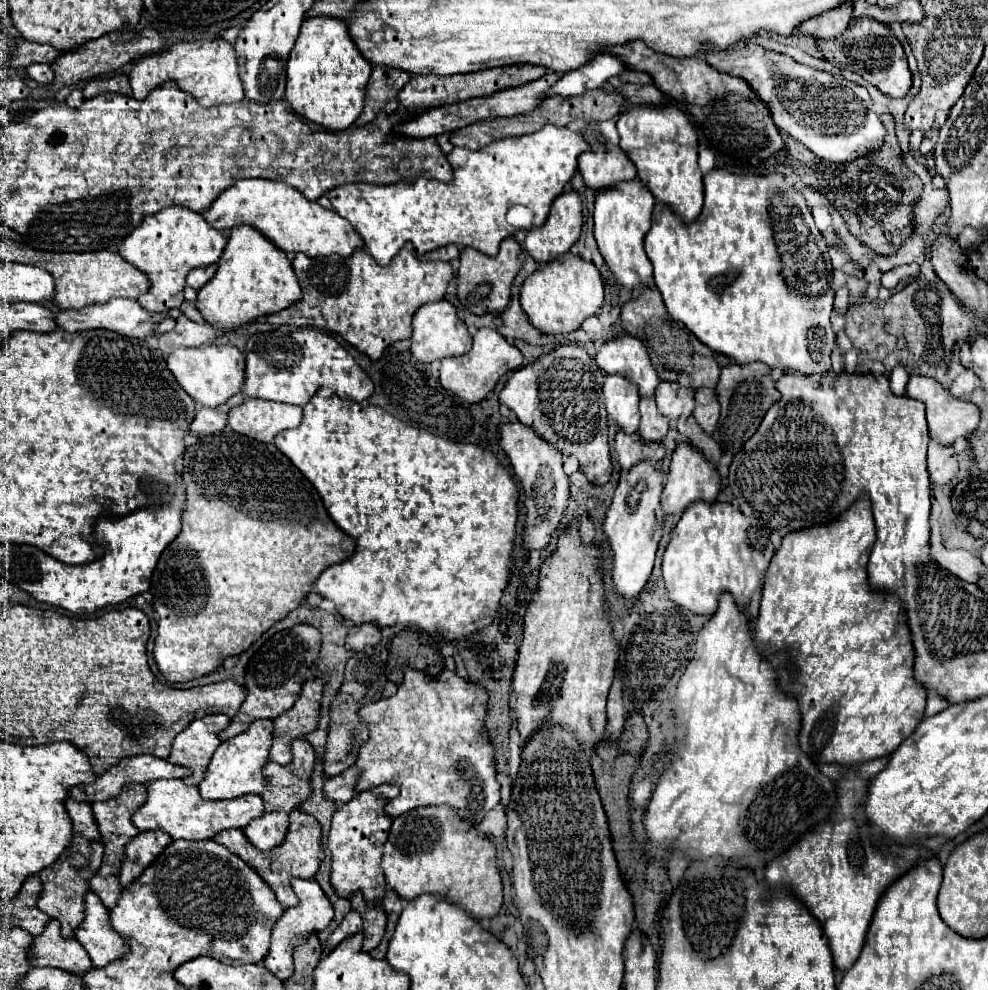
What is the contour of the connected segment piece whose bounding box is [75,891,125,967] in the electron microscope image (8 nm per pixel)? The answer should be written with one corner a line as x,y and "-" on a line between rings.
93,891
85,893
83,901
85,917
75,929
75,939
89,953
93,967
101,967
125,953
125,941
113,933
109,925
109,911

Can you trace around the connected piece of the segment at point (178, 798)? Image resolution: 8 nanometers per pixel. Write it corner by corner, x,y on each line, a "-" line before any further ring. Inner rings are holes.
155,779
147,785
147,801
133,813
131,823
139,831
161,829
173,839
211,839
223,829
241,829
251,819
263,813
263,801
259,795
241,795
223,801
205,801
199,797
195,785
185,785
181,779

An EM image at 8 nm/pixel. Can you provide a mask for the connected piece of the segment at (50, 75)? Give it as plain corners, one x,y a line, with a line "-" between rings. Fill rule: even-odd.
33,63
27,67
27,75
31,79
35,79
37,83
43,83
43,85
51,85
55,81
55,71
49,63

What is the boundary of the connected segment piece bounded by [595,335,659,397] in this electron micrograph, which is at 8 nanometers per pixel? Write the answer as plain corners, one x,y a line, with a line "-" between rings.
623,335
607,341
597,357
597,365
605,375
621,375
639,387
641,397
653,397
659,385
659,377
649,361
649,353
641,341

